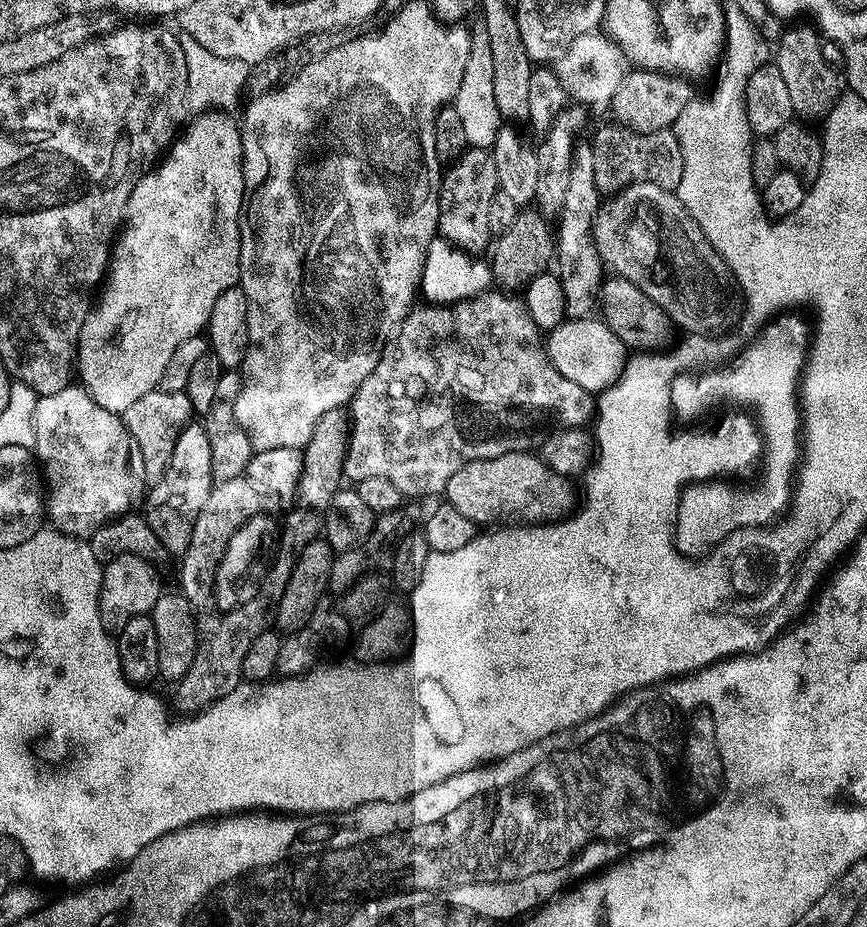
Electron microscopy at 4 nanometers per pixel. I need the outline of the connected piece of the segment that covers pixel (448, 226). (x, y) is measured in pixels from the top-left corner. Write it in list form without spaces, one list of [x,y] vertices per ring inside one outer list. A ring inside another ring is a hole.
[[[469,146],[451,161],[447,168],[438,180],[440,201],[436,223],[437,233],[455,248],[460,248],[469,254],[480,254],[480,251],[484,247],[485,251],[490,244],[488,214],[490,202],[498,191],[494,158],[489,149]]]

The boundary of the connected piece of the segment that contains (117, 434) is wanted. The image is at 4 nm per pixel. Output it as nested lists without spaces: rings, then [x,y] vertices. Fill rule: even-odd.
[[[69,386],[58,394],[39,397],[33,430],[34,455],[46,485],[46,516],[56,531],[77,538],[91,537],[108,520],[125,515],[139,496],[141,499],[140,457],[134,454],[123,419],[102,410],[83,387]]]

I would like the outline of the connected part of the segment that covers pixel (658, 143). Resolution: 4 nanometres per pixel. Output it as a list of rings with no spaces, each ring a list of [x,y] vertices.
[[[619,122],[604,124],[590,136],[594,154],[594,182],[602,194],[615,194],[638,178],[651,178],[658,186],[674,190],[682,182],[682,146],[672,128],[635,132]]]

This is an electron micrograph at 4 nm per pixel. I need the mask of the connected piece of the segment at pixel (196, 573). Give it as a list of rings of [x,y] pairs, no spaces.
[[[243,476],[230,478],[230,482],[213,483],[210,498],[206,498],[206,506],[202,506],[202,514],[198,514],[198,522],[194,522],[194,534],[190,534],[190,546],[186,546],[186,550],[179,557],[178,591],[186,598],[186,602],[190,602],[193,610],[208,610],[213,607],[219,562],[226,554],[227,546],[235,532],[248,519],[261,511],[260,504],[262,505],[261,496],[244,480]]]

